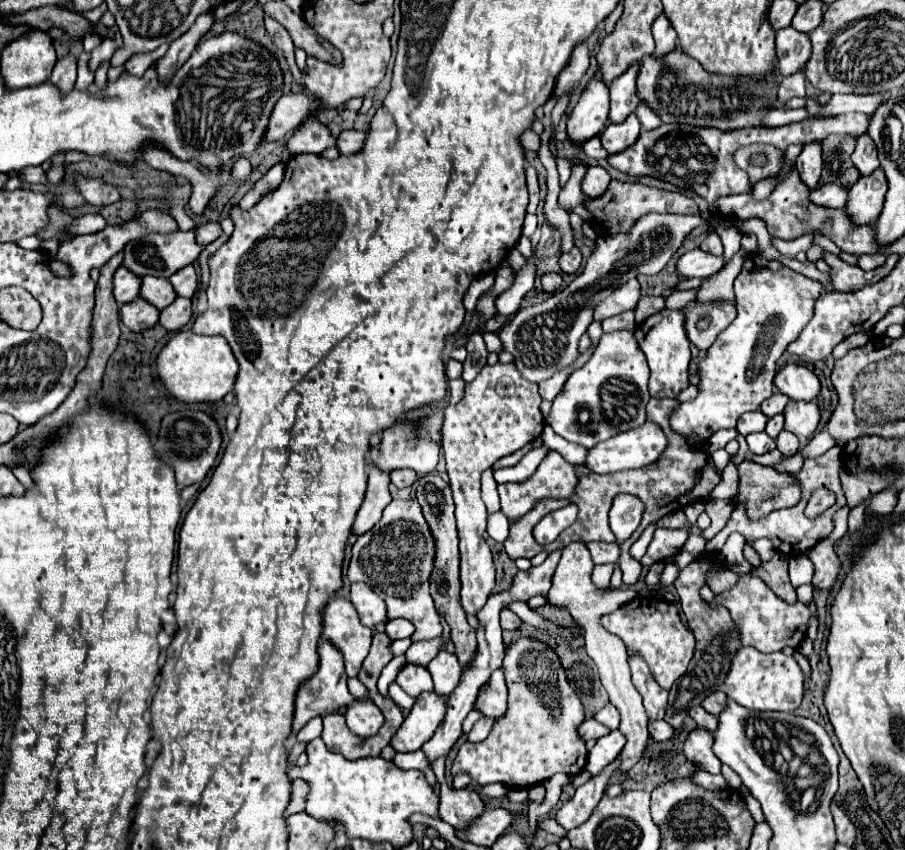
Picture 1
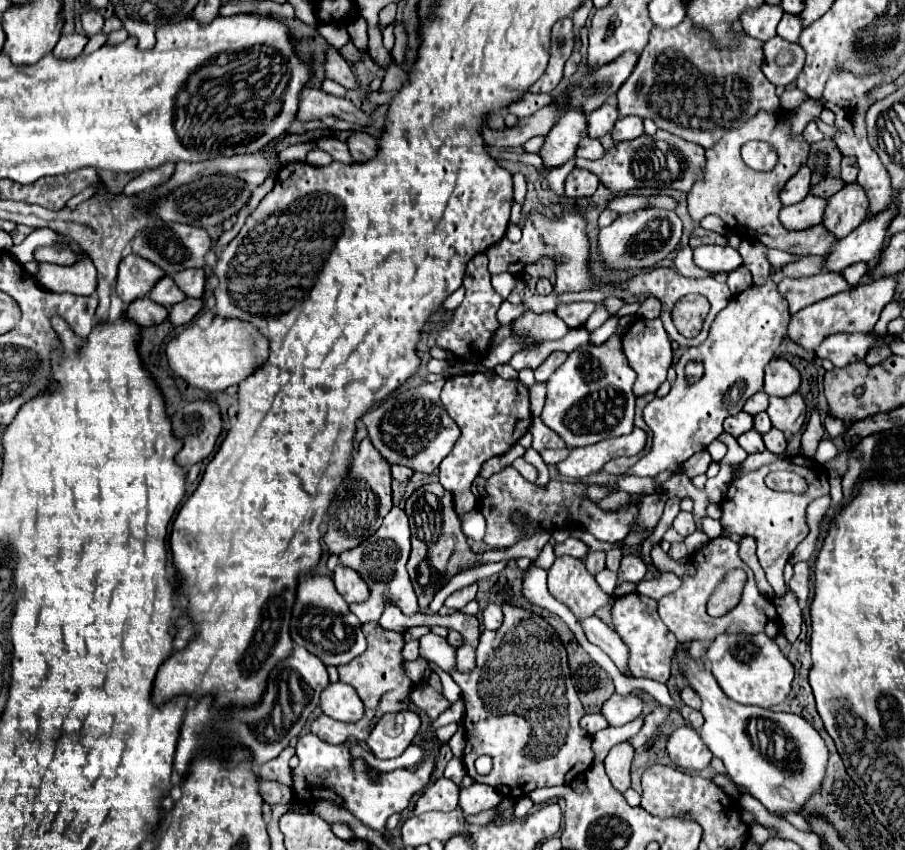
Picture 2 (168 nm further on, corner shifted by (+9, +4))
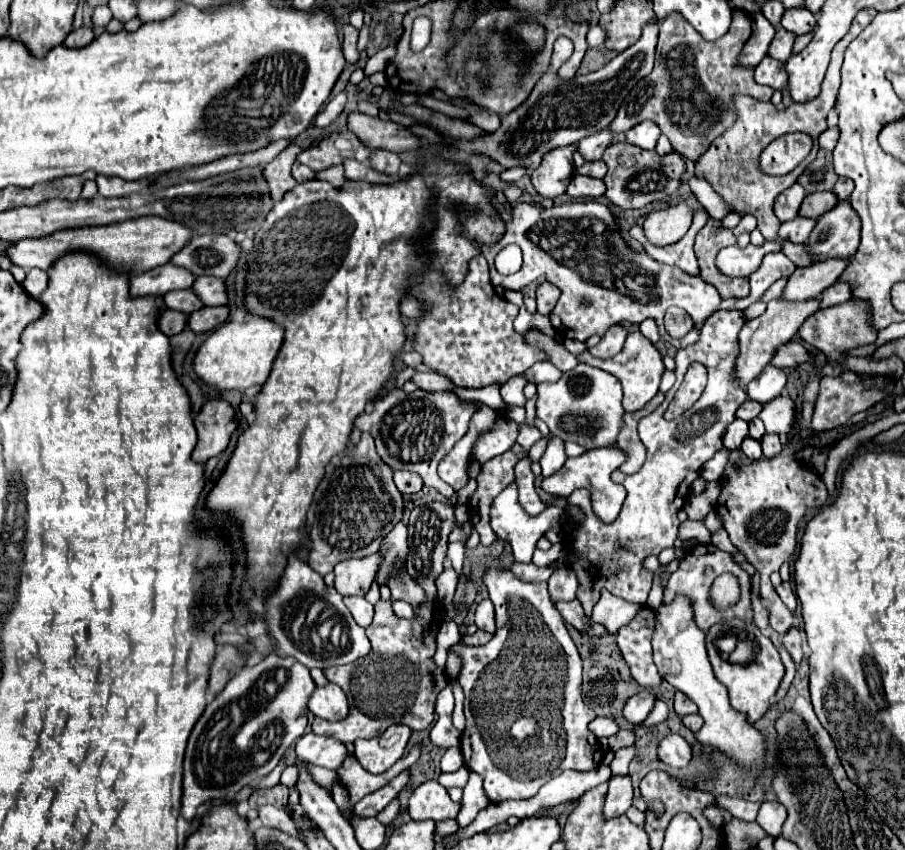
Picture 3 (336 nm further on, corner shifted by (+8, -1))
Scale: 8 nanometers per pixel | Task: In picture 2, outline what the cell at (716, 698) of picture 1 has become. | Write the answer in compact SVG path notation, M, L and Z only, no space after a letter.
M688 685L688 687L684 687L682 691L680 691L680 697L682 697L682 701L686 703L686 705L690 705L692 709L700 709L700 705L702 705L702 701L700 701L700 695Z

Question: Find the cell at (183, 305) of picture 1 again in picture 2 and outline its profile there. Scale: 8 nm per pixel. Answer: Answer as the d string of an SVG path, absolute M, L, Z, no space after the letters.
M186 297L184 301L180 301L180 303L170 307L168 321L172 325L186 325L186 323L190 323L198 315L200 309L202 309L202 299L190 299L190 297Z

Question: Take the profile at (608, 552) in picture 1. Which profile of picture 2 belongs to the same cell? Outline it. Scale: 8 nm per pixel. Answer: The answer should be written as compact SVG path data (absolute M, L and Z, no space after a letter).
M568 537L564 543L556 543L554 551L556 551L556 555L572 555L572 557L584 559L590 553L590 547L576 537Z

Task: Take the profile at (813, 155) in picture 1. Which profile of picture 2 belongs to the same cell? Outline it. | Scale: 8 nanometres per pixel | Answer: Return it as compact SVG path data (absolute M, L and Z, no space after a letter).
M802 165L798 173L782 189L780 199L782 199L782 205L792 205L792 203L802 201L808 193L810 193L810 169Z

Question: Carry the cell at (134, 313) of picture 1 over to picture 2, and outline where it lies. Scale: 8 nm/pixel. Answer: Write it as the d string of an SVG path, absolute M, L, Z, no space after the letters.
M148 297L136 299L132 301L126 309L124 309L126 319L134 321L138 327L150 327L150 325L158 325L168 317L168 309L150 301Z

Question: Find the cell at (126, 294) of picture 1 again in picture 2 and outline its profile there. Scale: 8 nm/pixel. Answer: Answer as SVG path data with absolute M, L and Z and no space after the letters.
M128 255L118 267L116 293L128 305L134 299L146 297L160 277L164 277L164 271L158 265L152 265L150 261L144 261L136 255Z

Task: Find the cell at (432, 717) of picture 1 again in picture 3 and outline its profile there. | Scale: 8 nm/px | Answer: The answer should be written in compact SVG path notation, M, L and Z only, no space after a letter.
M401 724L389 726L377 738L357 740L355 742L355 758L367 772L381 774L403 756L409 736L411 736L411 730L407 726L401 726Z

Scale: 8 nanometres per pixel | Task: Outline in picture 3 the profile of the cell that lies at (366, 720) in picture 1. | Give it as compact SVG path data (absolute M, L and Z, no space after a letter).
M325 684L321 688L315 688L307 702L307 708L323 720L343 720L349 712L347 698L337 684Z

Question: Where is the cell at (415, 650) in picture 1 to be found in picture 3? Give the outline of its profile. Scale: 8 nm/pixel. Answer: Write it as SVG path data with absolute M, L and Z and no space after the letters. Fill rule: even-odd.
M485 568L485 574L483 574L483 584L487 586L487 592L489 592L489 598L495 606L495 616L497 616L497 632L495 636L485 644L485 646L461 646L457 644L455 650L457 654L461 654L463 658L463 668L459 672L459 684L463 686L465 690L465 716L467 716L467 728L463 730L463 736L461 736L461 752L463 752L463 758L465 758L465 766L477 774L483 776L483 788L485 788L485 794L491 802L499 802L499 800L509 800L509 798L533 798L539 788L559 776L563 770L579 770L579 772L587 772L587 770L593 770L601 764L603 760L603 748L599 744L599 740L595 738L593 732L589 732L589 722L595 718L593 710L589 710L583 702L583 696L581 696L581 670L583 670L583 662L581 662L581 656L579 656L579 650L575 646L575 642L571 640L567 628L565 628L565 622L561 618L561 614L557 612L555 604L551 602L549 598L549 592L547 592L547 582L521 582L511 570L501 570L501 568ZM555 710L561 710L561 720L555 722Z

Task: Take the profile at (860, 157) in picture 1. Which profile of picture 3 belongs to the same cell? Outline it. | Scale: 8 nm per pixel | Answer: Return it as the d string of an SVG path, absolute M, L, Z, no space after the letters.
M839 178L837 180L837 184L835 184L835 188L833 188L833 192L837 192L837 198L839 198L839 202L841 200L847 200L849 198L849 194L853 192L853 182L851 180L843 180L843 178Z

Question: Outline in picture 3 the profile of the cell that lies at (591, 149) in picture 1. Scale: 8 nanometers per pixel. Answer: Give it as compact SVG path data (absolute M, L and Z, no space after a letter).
M603 160L597 162L585 162L581 168L575 170L575 174L583 174L583 176L591 176L591 178L605 178L607 166Z

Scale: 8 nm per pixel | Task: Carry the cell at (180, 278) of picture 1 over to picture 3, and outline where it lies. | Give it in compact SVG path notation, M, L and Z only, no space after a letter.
M201 276L193 284L193 292L203 300L205 306L225 306L227 304L227 286L221 278Z

